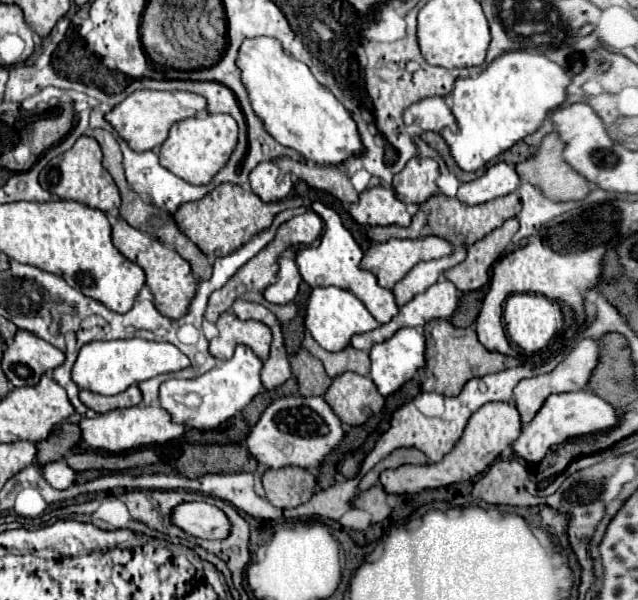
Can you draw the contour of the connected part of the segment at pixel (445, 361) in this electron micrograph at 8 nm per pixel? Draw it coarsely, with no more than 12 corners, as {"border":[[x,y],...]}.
{"border":[[425,324],[421,390],[457,396],[475,376],[519,364],[473,328]]}

